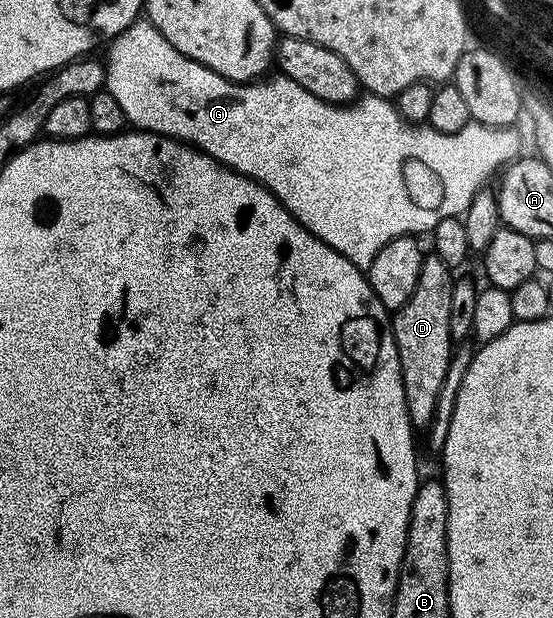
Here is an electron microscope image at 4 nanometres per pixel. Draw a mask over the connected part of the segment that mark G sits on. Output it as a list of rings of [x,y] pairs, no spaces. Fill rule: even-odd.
[[[148,20],[133,22],[122,34],[118,34],[116,38],[112,39],[108,46],[109,58],[107,57],[104,89],[109,90],[114,104],[125,113],[130,127],[138,130],[150,130],[153,134],[162,134],[168,138],[176,138],[178,142],[187,142],[190,146],[202,150],[203,153],[210,154],[224,166],[230,166],[235,172],[260,182],[283,203],[291,212],[291,216],[295,216],[295,220],[299,220],[299,224],[303,224],[303,228],[307,228],[316,238],[323,240],[323,244],[335,248],[335,252],[347,256],[347,260],[351,260],[351,264],[355,264],[364,271],[368,271],[371,260],[375,260],[375,256],[379,256],[379,248],[383,248],[383,244],[404,234],[421,236],[424,230],[425,233],[433,231],[439,224],[439,220],[464,215],[471,200],[477,195],[477,191],[488,183],[485,181],[493,173],[494,177],[502,167],[514,161],[522,153],[521,138],[516,134],[516,129],[512,125],[488,126],[470,120],[466,126],[459,128],[459,132],[448,134],[432,130],[427,124],[414,125],[414,123],[408,122],[406,118],[399,116],[396,105],[390,99],[381,98],[378,94],[366,93],[344,106],[336,106],[330,102],[319,100],[319,96],[311,96],[311,92],[307,92],[307,88],[299,88],[299,84],[295,84],[295,80],[284,76],[276,76],[277,78],[269,76],[255,82],[232,82],[219,76],[219,72],[211,72],[211,68],[183,56],[183,52],[179,52],[179,48],[175,48],[175,44],[171,44],[171,40],[167,40],[167,36],[163,36],[163,32],[159,32],[159,28],[155,28],[153,23]]]

